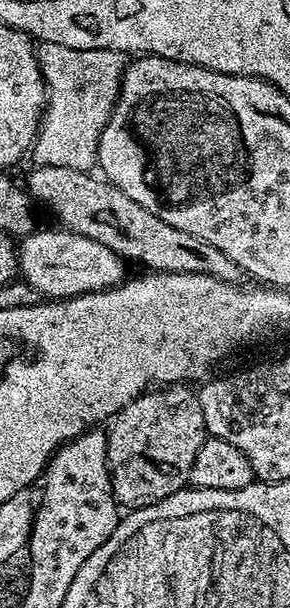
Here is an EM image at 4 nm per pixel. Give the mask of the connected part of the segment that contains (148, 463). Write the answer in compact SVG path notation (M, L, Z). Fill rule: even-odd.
M184 382L153 387L111 417L107 425L109 428L106 428L108 467L112 474L112 493L115 494L117 503L125 509L144 508L147 504L180 491L189 483L188 475L194 466L194 458L198 458L198 450L202 450L204 445L206 429L199 395L188 388L191 387Z

